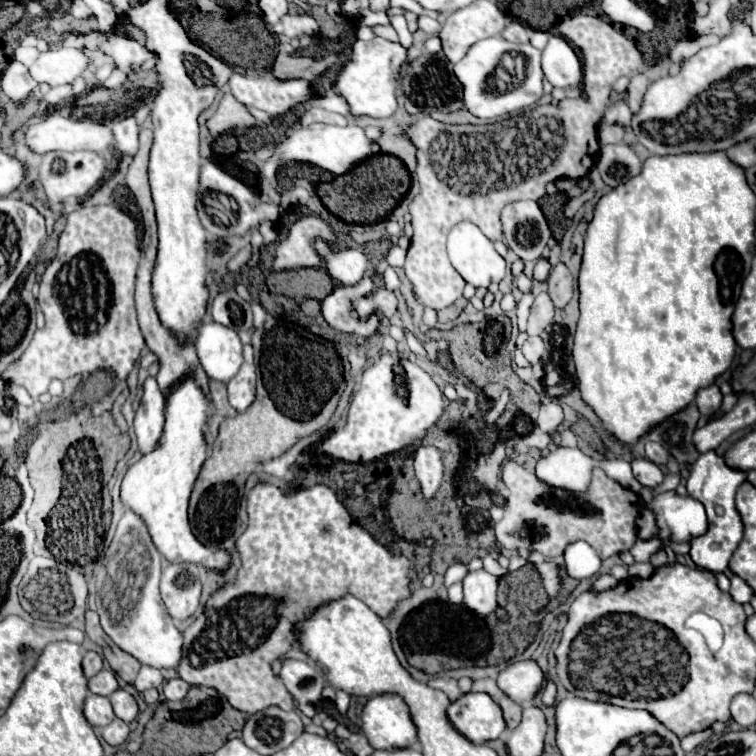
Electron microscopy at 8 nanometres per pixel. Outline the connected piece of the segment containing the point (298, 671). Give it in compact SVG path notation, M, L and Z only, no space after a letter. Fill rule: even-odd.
M281 660L281 680L299 704L315 704L321 700L323 674L317 666L301 660Z

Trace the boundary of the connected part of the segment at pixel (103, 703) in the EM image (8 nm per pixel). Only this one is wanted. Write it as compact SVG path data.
M89 694L85 698L83 714L91 726L99 726L99 728L103 728L105 724L109 724L115 718L115 712L113 712L109 698L97 696L97 694Z

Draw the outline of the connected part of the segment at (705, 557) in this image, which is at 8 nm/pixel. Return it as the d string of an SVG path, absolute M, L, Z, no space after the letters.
M715 450L701 454L699 460L691 466L691 474L687 478L687 492L689 496L705 504L709 518L709 532L705 536L691 540L691 558L697 566L705 570L723 572L729 564L731 554L735 552L743 538L743 520L735 508L735 490L739 488L741 482L745 482L745 478L747 472L741 472L739 468L729 468L725 464L725 458Z

